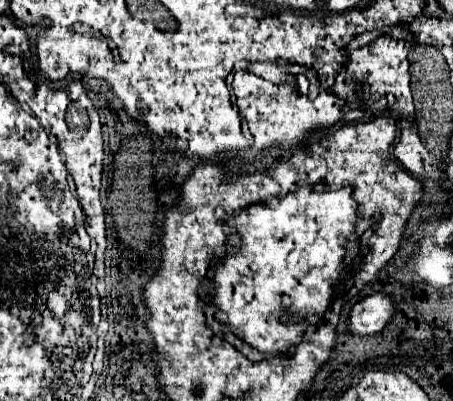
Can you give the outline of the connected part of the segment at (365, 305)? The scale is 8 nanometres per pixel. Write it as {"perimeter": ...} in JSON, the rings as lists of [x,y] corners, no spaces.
{"perimeter":[[[372,294],[358,302],[350,314],[350,332],[370,336],[382,332],[396,314],[396,302],[388,294]]]}

